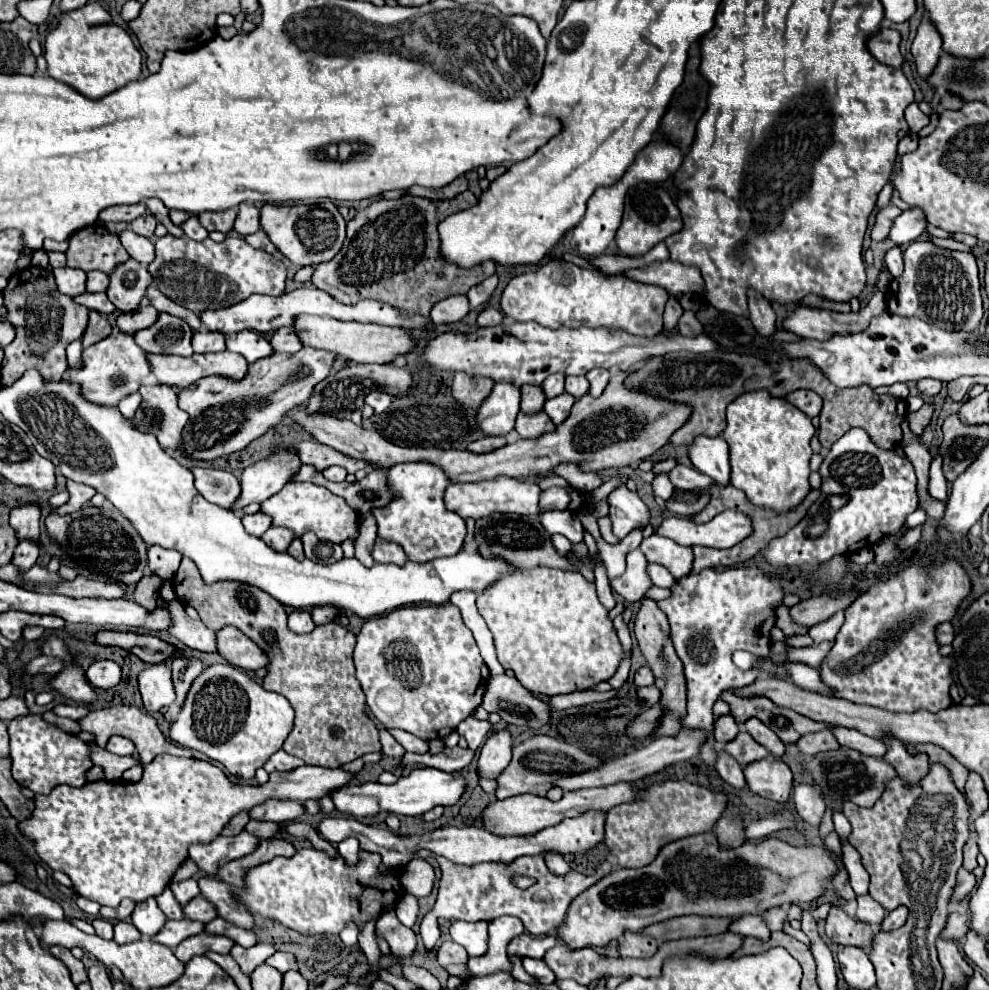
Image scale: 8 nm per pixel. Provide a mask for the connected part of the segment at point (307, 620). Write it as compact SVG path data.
M293 611L291 615L289 615L289 629L293 631L293 633L311 633L311 629L313 629L315 625L313 625L313 621L311 621L311 615L307 613L307 611Z

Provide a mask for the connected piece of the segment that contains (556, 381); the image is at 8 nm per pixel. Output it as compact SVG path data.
M551 375L547 381L543 381L543 393L547 399L551 397L557 397L561 395L565 389L563 389L563 381L565 381L565 375Z

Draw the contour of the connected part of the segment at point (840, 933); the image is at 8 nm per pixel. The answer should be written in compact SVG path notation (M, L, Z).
M831 907L827 915L827 937L837 945L855 945L869 953L873 945L873 927L855 921L841 907Z

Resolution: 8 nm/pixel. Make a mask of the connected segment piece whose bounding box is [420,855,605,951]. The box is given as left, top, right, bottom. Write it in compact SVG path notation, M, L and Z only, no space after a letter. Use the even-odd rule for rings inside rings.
M541 855L519 857L511 863L477 863L475 867L451 865L443 857L437 857L437 861L443 871L443 877L439 881L437 903L431 909L431 915L425 915L420 924L420 935L429 951L435 949L441 937L441 931L437 927L439 917L458 918L463 921L481 921L481 919L491 921L501 915L513 915L523 921L525 929L531 935L549 935L563 925L571 901L587 887L591 887L601 875L605 875L605 871L599 869L599 873L593 877L587 877L577 871L571 871L571 875L565 875L565 877L557 877L549 873L545 859ZM519 875L533 877L537 881L529 889L519 889L513 883L513 877L519 877Z

